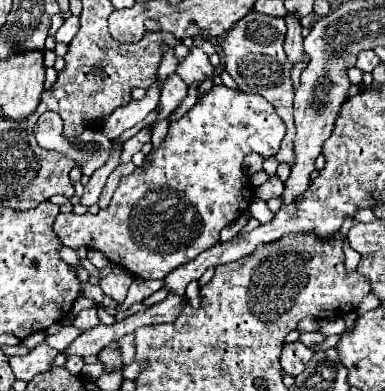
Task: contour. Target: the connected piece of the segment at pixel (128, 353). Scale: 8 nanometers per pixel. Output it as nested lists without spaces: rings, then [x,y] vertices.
[[[134,333],[132,335],[124,335],[120,341],[118,341],[120,349],[122,349],[122,357],[124,357],[124,363],[132,363],[134,361],[134,355],[136,355],[136,341],[134,341]]]

